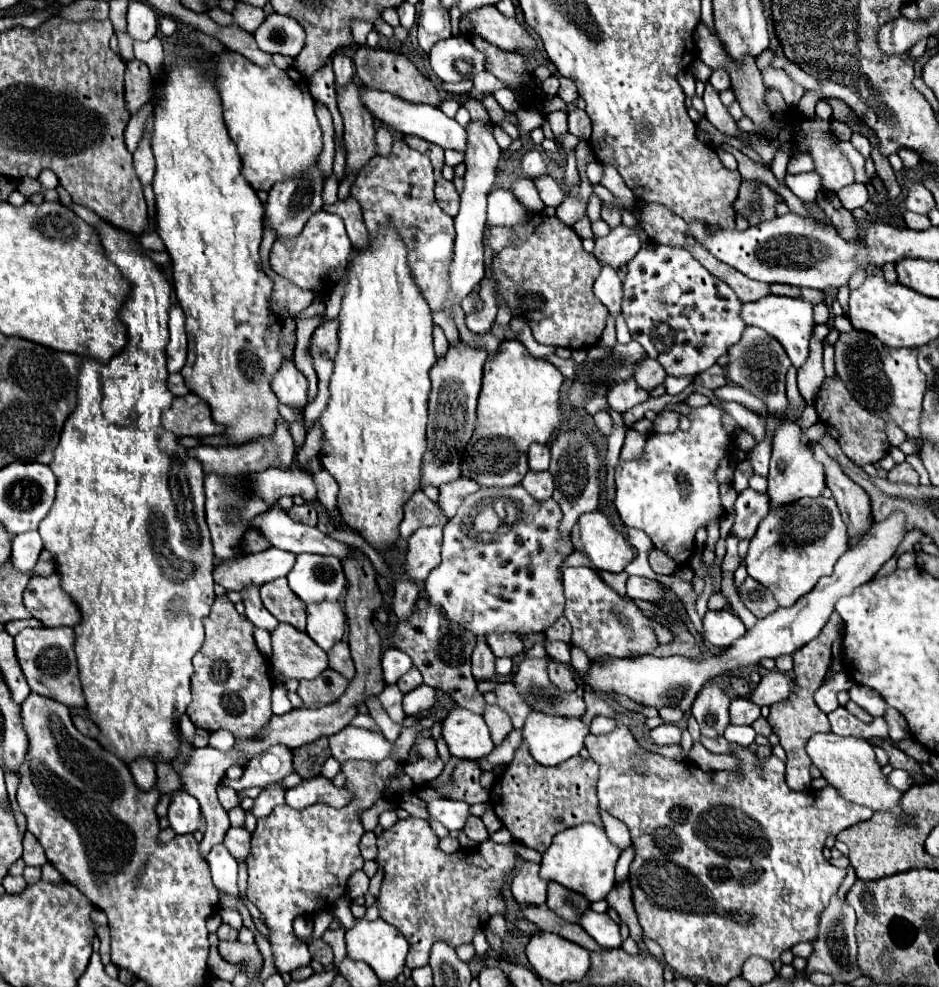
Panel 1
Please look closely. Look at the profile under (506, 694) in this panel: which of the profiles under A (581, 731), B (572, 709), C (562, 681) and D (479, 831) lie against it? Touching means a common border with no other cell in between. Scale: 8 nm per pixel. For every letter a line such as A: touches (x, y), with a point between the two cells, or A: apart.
A: touches (525, 720)
B: touches (522, 696)
C: apart
D: apart

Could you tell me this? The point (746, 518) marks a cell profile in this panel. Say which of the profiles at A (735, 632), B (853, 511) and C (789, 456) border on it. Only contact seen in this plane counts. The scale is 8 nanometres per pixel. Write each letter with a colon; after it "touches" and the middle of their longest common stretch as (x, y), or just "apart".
A: apart
B: apart
C: touches (768, 501)

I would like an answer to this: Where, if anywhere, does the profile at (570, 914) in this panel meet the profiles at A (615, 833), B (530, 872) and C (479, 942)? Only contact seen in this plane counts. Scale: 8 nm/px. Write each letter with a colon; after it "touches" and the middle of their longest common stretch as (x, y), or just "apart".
A: apart
B: touches (546, 892)
C: apart

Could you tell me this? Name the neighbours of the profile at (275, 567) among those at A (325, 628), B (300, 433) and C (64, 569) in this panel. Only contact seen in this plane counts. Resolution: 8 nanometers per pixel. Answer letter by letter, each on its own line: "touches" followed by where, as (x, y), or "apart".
A: apart
B: apart
C: touches (212, 573)

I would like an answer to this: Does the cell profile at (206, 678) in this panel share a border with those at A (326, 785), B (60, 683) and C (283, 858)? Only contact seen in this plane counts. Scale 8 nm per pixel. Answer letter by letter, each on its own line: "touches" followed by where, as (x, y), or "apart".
A: apart
B: apart
C: apart

